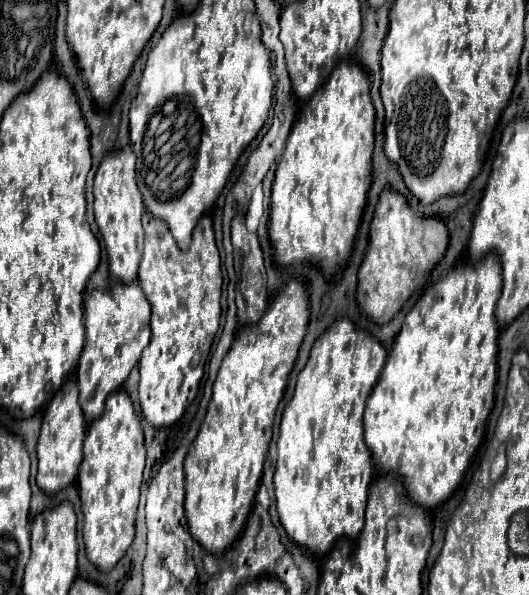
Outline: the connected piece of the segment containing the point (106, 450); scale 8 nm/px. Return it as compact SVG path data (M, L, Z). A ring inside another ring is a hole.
M116 390L106 400L104 414L92 422L84 440L84 460L78 474L78 492L84 512L84 542L90 562L100 572L110 572L134 540L134 522L142 486L146 448L142 426L126 390Z

